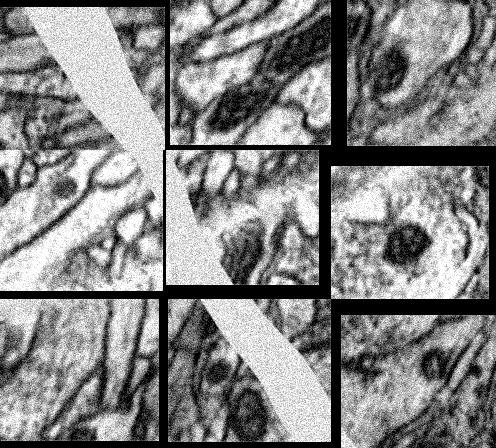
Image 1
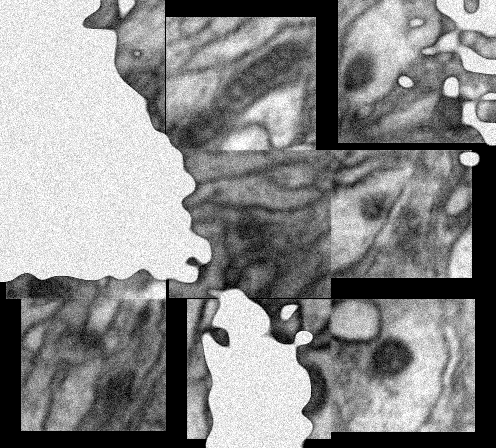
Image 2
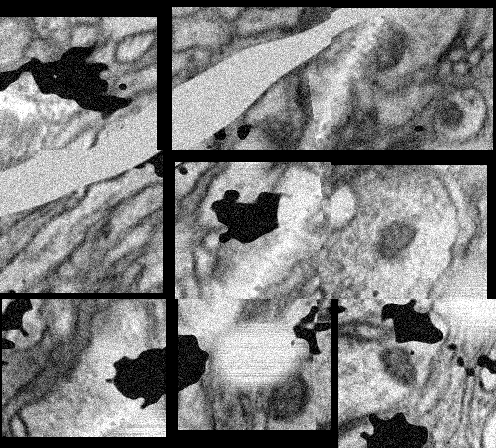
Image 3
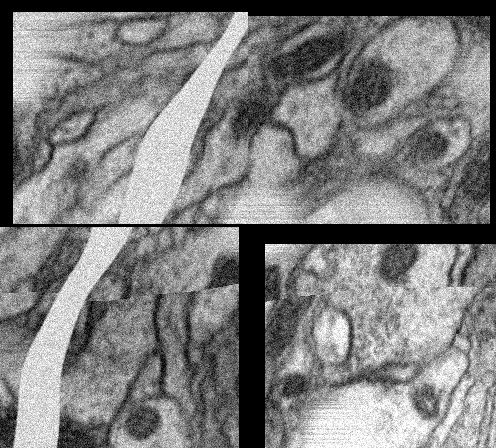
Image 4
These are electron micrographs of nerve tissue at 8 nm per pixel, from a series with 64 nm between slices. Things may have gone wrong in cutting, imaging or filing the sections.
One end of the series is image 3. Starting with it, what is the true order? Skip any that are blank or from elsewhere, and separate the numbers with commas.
3, 4, 1, 2

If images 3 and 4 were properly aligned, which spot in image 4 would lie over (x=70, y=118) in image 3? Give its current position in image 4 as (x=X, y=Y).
(x=64, y=94)

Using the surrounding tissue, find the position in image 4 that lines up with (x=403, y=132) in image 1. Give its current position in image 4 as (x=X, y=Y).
(x=383, y=149)

